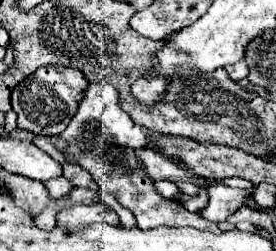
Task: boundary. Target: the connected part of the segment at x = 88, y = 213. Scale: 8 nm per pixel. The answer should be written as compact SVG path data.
M73 205L69 209L63 209L57 215L57 225L65 227L65 229L83 229L97 221L105 221L115 227L121 225L117 213L103 205Z

